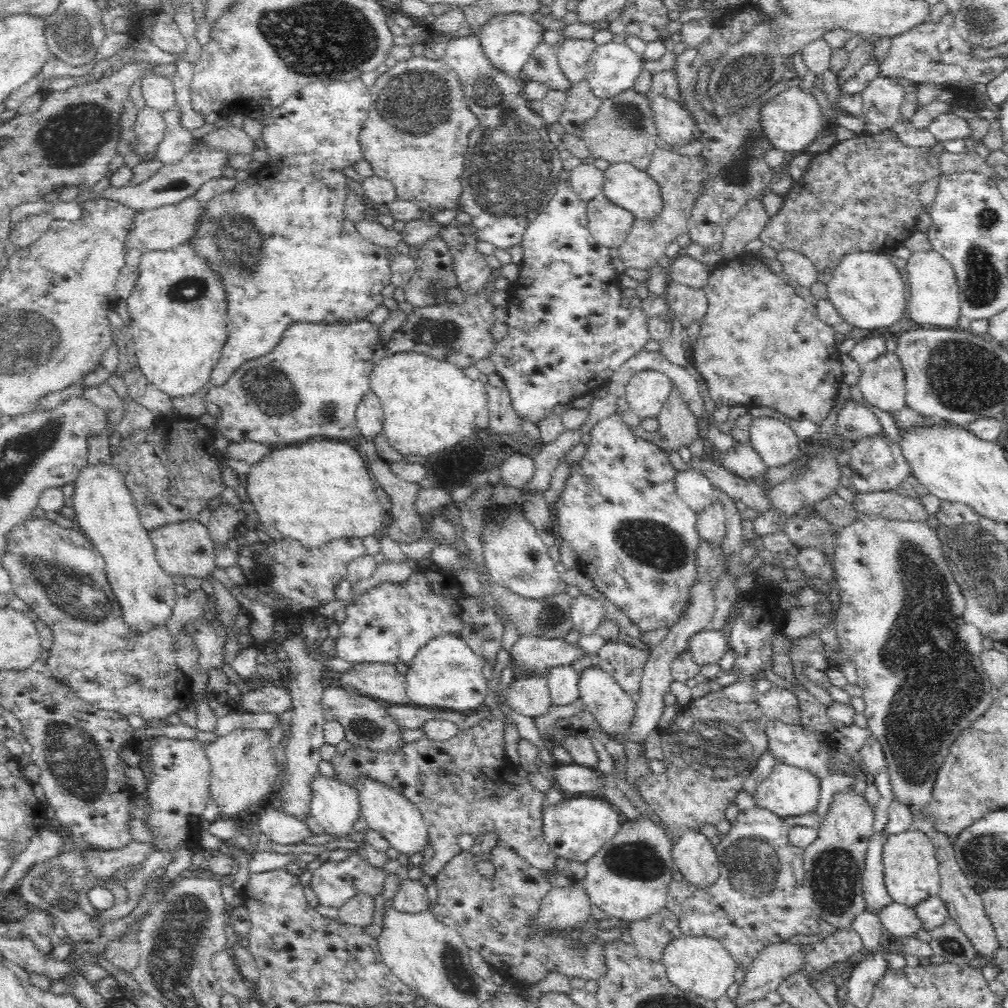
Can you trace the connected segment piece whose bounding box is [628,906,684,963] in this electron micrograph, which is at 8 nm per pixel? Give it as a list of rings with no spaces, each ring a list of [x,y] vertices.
[[[666,906],[652,916],[632,921],[628,928],[637,952],[660,963],[666,946],[684,936],[679,929],[678,917]]]

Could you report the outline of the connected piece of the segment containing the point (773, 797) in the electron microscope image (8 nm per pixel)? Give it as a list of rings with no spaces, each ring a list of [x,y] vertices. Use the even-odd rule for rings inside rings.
[[[778,763],[774,770],[757,787],[753,794],[756,805],[777,816],[801,816],[814,813],[820,800],[820,777],[799,766]]]

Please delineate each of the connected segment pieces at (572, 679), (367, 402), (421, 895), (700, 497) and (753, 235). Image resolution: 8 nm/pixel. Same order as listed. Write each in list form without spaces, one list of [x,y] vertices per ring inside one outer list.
[[[572,663],[555,666],[549,670],[545,676],[553,706],[567,705],[578,700],[581,673]]]
[[[374,392],[364,398],[355,415],[362,440],[366,440],[368,444],[374,443],[374,438],[378,438],[378,434],[383,434],[384,430],[382,403]]]
[[[409,878],[399,886],[391,906],[404,914],[420,913],[432,907],[426,893],[426,886],[420,880]]]
[[[692,468],[677,472],[675,489],[678,496],[696,513],[713,503],[715,487],[702,472]]]
[[[761,197],[747,202],[728,224],[725,224],[723,240],[717,252],[724,259],[731,259],[744,251],[745,246],[760,236],[770,216]]]

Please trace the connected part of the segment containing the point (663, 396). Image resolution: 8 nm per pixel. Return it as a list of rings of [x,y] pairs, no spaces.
[[[657,370],[636,374],[625,389],[629,408],[643,418],[657,418],[674,390],[674,382]]]

